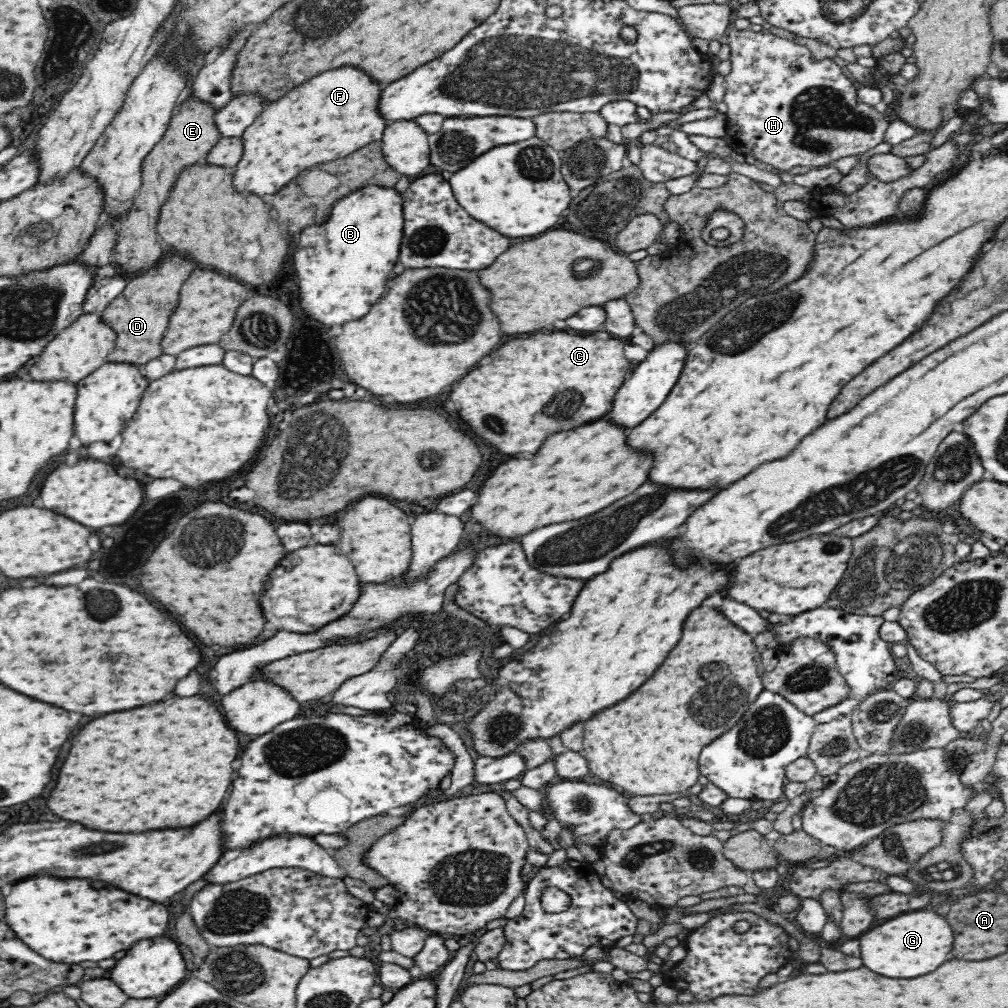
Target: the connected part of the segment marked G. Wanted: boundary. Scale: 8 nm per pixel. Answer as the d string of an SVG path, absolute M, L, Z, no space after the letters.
M918 910L900 914L886 924L866 932L860 936L860 950L862 962L866 968L874 970L876 974L888 978L916 978L928 972L934 972L940 964L948 960L952 950L952 928L948 926L946 918L938 916L936 912Z

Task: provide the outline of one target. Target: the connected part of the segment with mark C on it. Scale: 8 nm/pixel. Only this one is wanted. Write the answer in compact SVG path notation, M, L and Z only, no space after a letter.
M568 332L532 334L528 338L516 338L494 350L488 358L484 358L484 364L474 368L458 384L452 386L450 400L456 404L458 414L470 424L470 428L504 454L536 454L550 434L572 430L608 414L612 400L618 388L624 384L624 374L628 374L630 366L630 362L624 358L624 344L620 340L600 340L596 336L580 336Z

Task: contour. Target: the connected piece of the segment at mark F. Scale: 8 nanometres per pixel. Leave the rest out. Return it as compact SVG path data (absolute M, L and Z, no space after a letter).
M340 66L296 86L280 100L268 104L242 136L246 148L234 172L234 188L258 196L276 194L298 172L314 164L344 158L372 140L381 141L387 126L378 112L380 94L380 84L374 84L366 72Z

